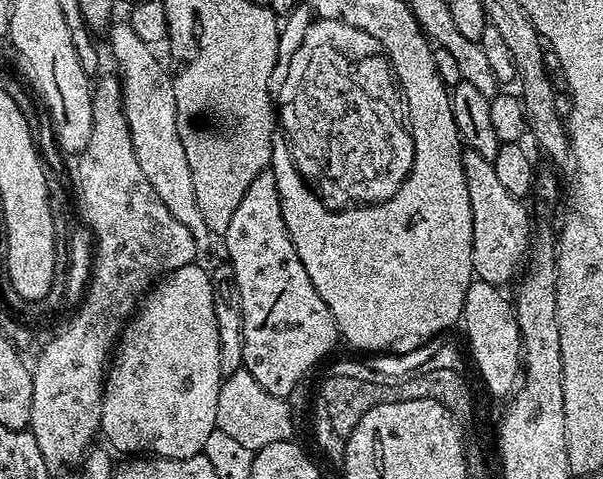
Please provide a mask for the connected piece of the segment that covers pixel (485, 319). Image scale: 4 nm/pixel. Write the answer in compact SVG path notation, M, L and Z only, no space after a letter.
M472 281L469 289L465 292L465 304L463 305L463 317L461 327L467 333L467 346L471 349L471 358L475 361L475 366L479 369L479 374L483 377L483 382L487 385L487 390L497 397L506 399L508 395L516 389L521 378L523 368L523 341L521 332L517 328L517 316L512 299L503 295L504 291L498 286L488 282Z

